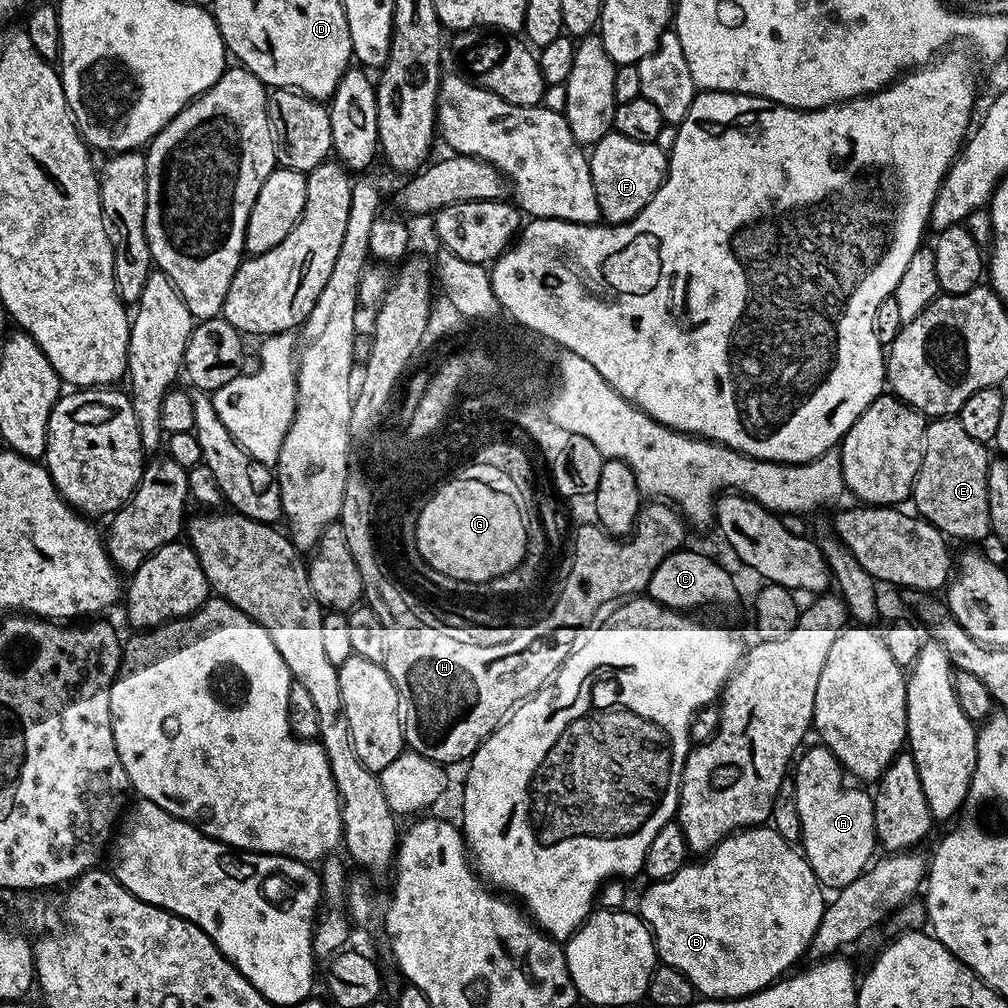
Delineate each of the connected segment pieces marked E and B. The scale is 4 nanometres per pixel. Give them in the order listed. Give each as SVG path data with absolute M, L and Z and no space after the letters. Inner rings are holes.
M932 418L924 425L924 453L910 500L916 503L915 511L923 519L953 541L980 540L992 531L986 506L988 450L962 430L958 418Z
M757 826L733 832L701 860L704 860L701 864L685 863L684 868L678 870L678 874L674 874L670 878L649 883L647 885L649 888L645 890L644 897L640 900L638 914L648 923L648 928L652 931L659 963L686 974L686 978L690 978L690 982L696 987L696 991L701 997L710 1000L739 1000L741 996L753 996L755 992L761 992L768 985L775 984L789 971L787 968L799 956L803 957L807 953L808 944L814 938L814 930L818 930L818 922L822 922L824 913L825 902L822 898L823 890L820 879L808 865L803 851L784 840L782 834L778 834L770 826Z

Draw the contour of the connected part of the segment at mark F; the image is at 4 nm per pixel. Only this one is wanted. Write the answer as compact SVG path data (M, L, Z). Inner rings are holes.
M614 130L591 145L588 165L594 178L594 194L598 194L601 217L609 224L624 224L637 216L648 205L650 198L654 198L654 194L668 175L668 158L669 153L660 149L655 143L634 142L634 138L626 138L626 134L618 134Z

